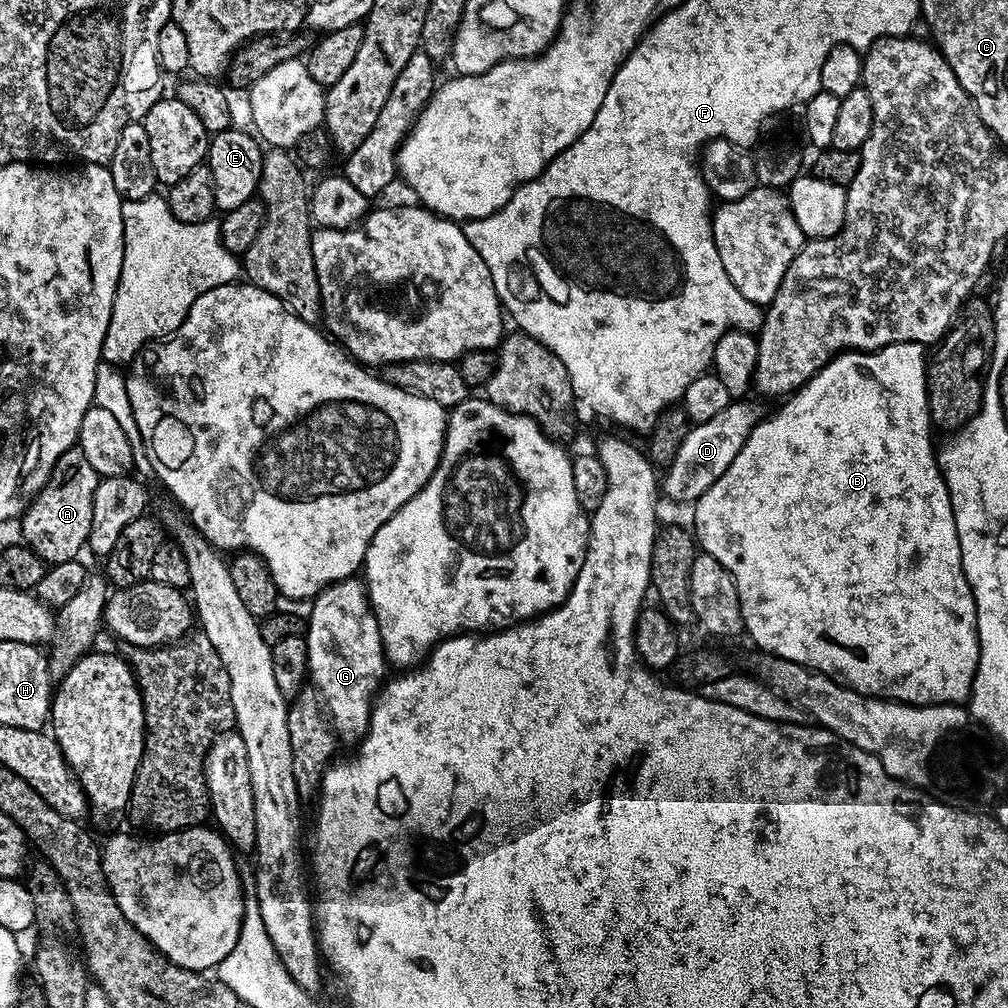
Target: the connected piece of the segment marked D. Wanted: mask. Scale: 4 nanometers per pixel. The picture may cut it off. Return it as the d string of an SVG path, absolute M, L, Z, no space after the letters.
M736 398L721 410L714 414L714 418L706 418L706 422L692 424L689 427L686 438L678 446L678 454L674 454L672 461L666 465L665 474L662 476L662 492L672 500L689 500L695 502L700 499L726 470L730 470L730 462L738 458L738 450L746 446L746 438L761 420L765 419L766 411L760 404L751 404L751 399Z

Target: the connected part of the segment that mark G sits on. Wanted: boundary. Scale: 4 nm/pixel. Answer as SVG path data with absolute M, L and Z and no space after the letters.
M347 576L344 580L326 586L311 601L312 609L306 612L306 639L308 641L308 675L311 687L320 693L332 731L341 741L359 742L368 732L373 703L385 683L386 657L378 618L368 601L368 589L363 579Z

